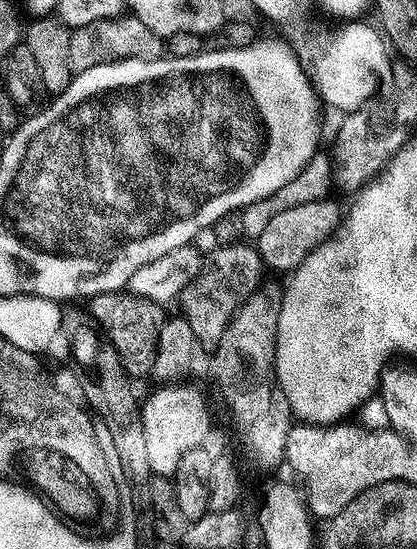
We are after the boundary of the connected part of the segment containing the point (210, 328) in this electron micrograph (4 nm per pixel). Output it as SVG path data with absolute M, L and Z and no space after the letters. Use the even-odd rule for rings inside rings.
M250 243L218 245L210 254L205 254L202 269L180 294L181 316L186 318L188 327L192 327L192 335L203 350L218 346L234 313L263 284L262 269L262 256Z

